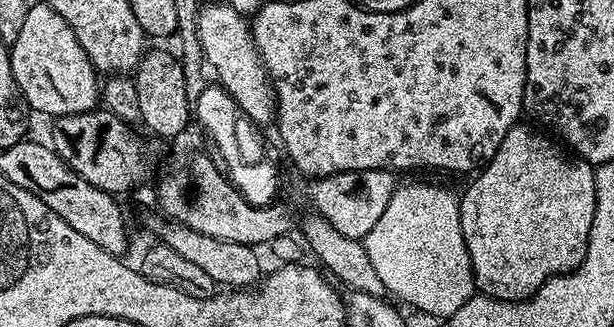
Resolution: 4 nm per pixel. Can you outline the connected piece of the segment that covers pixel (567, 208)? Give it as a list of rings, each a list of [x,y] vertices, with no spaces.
[[[525,123],[515,124],[504,134],[504,142],[500,142],[496,154],[482,165],[458,201],[460,230],[464,230],[464,242],[472,262],[474,287],[493,300],[528,300],[553,276],[578,268],[584,262],[588,234],[596,214],[595,165],[571,154],[545,131]]]

